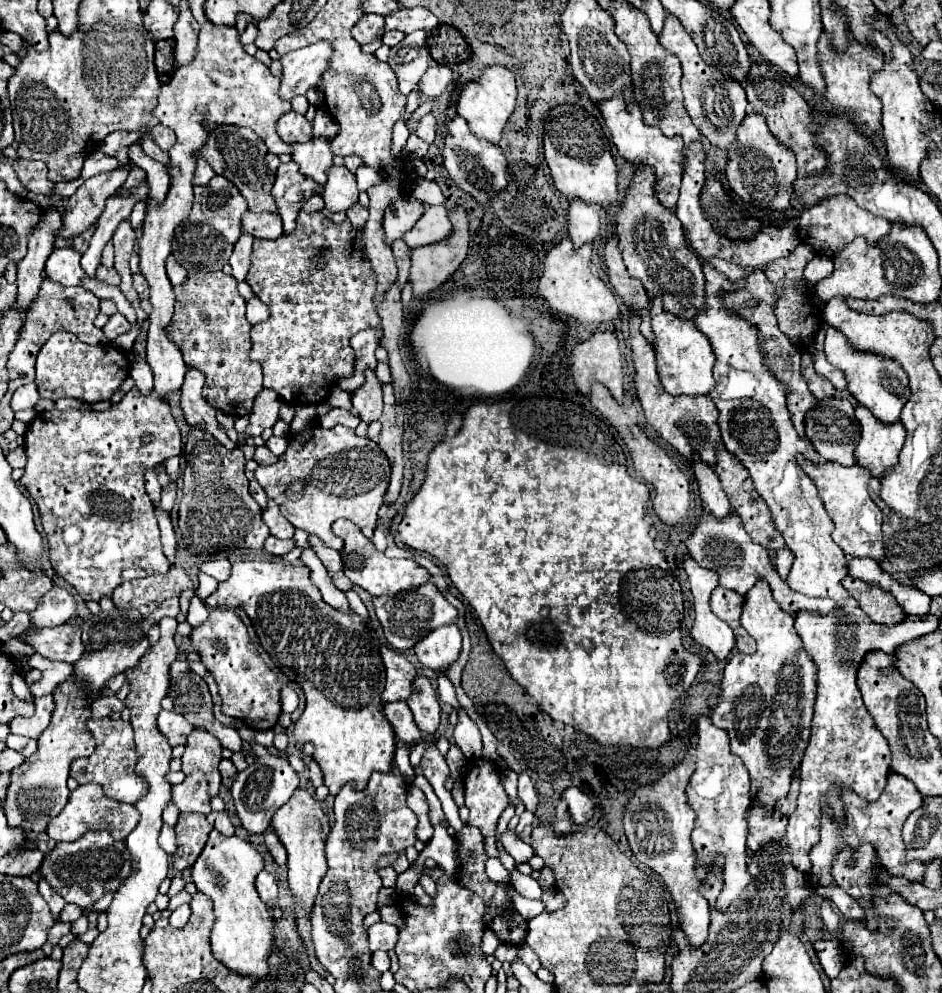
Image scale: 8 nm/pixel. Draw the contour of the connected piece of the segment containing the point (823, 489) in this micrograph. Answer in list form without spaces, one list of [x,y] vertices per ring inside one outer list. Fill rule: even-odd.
[[[797,455],[797,463],[817,485],[819,495],[825,503],[825,509],[835,525],[835,529],[831,533],[833,541],[843,549],[843,553],[853,555],[853,557],[871,557],[875,561],[881,561],[885,557],[883,533],[881,533],[883,515],[867,491],[869,471],[865,471],[865,467],[859,467],[859,465],[845,467],[845,465],[839,465],[833,461],[825,461],[825,463],[817,465],[817,463],[807,461],[803,455]]]

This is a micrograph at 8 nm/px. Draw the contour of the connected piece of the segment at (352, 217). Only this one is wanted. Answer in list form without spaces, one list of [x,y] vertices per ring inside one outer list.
[[[355,203],[353,207],[347,209],[347,217],[353,223],[353,227],[363,227],[367,221],[367,209],[361,203]]]

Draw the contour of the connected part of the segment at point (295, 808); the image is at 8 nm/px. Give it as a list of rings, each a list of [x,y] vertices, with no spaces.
[[[295,789],[291,799],[273,815],[271,827],[279,835],[281,843],[287,849],[287,855],[289,855],[289,859],[287,859],[289,889],[301,903],[305,903],[307,909],[311,909],[315,903],[315,897],[317,897],[319,883],[327,873],[325,841],[327,841],[327,835],[331,829],[329,821],[325,817],[319,801],[315,801],[305,789]]]

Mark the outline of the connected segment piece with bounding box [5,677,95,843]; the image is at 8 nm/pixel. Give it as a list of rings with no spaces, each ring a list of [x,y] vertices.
[[[73,677],[55,687],[55,713],[49,727],[37,741],[37,751],[27,757],[25,763],[11,771],[5,815],[9,827],[25,829],[25,837],[29,843],[33,843],[37,835],[47,829],[51,817],[57,817],[59,811],[65,807],[71,793],[67,789],[71,761],[77,757],[87,757],[95,751],[95,739],[87,729],[87,721],[91,719],[91,701],[89,695],[85,695],[85,689],[85,683],[79,683]]]

